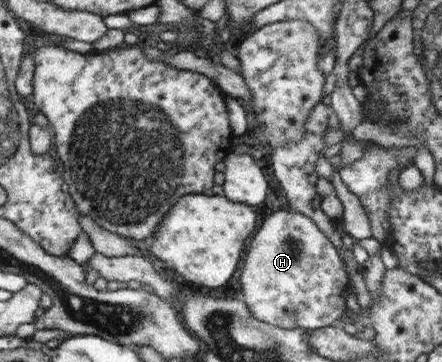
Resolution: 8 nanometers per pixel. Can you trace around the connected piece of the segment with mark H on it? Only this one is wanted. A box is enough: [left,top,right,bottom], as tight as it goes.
[240,210,348,329]

